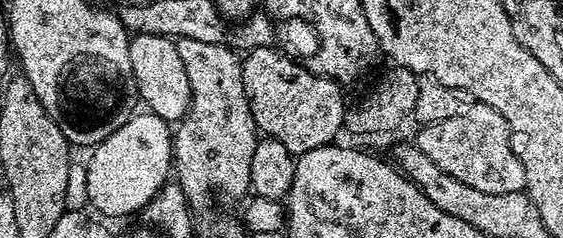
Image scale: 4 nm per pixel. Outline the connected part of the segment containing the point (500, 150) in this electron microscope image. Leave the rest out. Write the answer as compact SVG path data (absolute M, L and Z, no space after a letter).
M475 102L473 109L467 110L466 113L449 117L449 121L422 124L418 130L413 136L415 146L421 149L421 153L425 153L425 157L430 157L437 166L445 169L449 177L457 177L457 181L465 181L465 185L473 185L473 189L481 189L485 193L513 193L526 188L525 169L517 153L513 153L511 130L507 127L505 117L501 117L497 109Z

